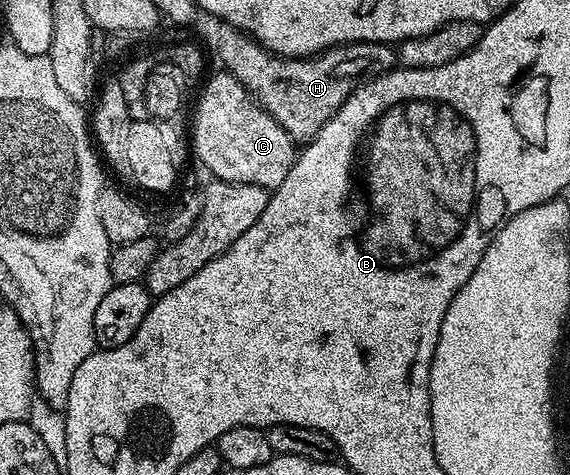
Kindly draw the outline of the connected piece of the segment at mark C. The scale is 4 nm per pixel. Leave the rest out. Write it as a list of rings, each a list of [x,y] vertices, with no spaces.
[[[216,70],[208,78],[203,81],[204,89],[202,84],[194,104],[196,121],[192,120],[190,124],[190,144],[192,148],[196,147],[197,158],[217,180],[253,184],[269,190],[282,186],[296,161],[297,145],[288,137],[286,130],[274,122],[272,115],[252,99],[238,78],[223,70]]]

